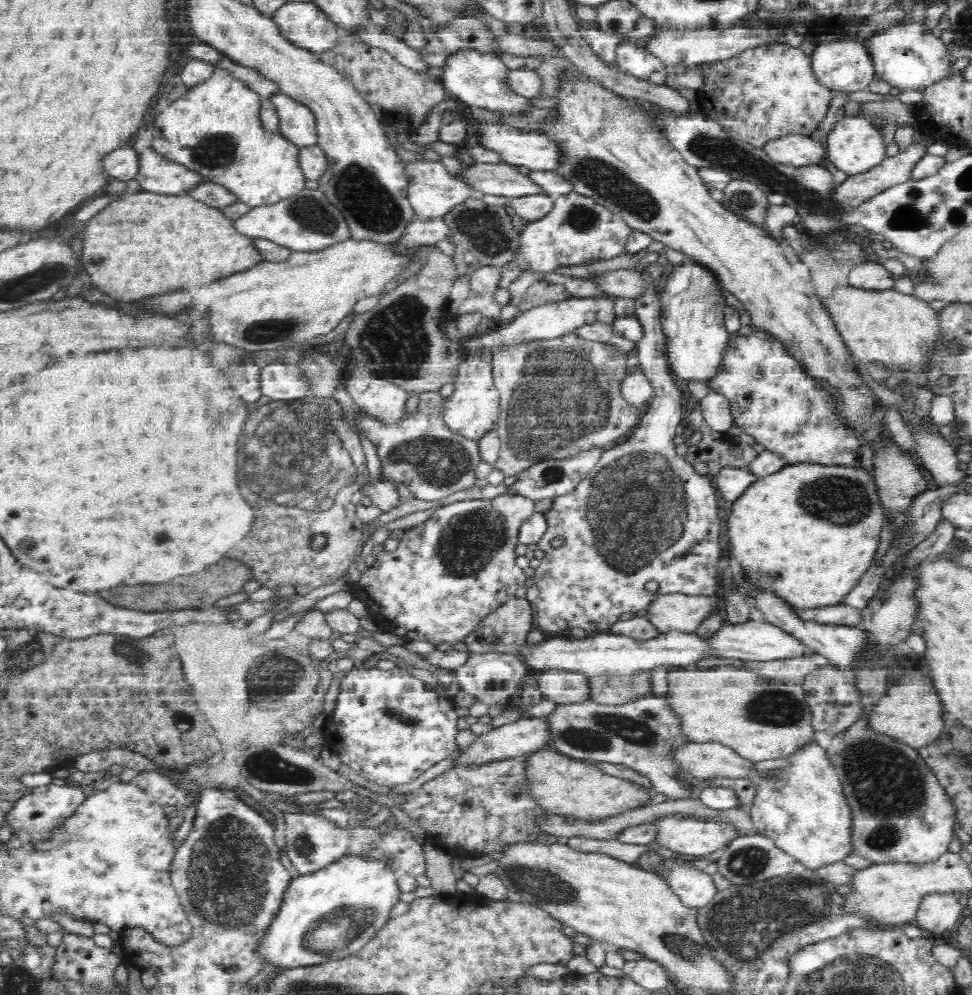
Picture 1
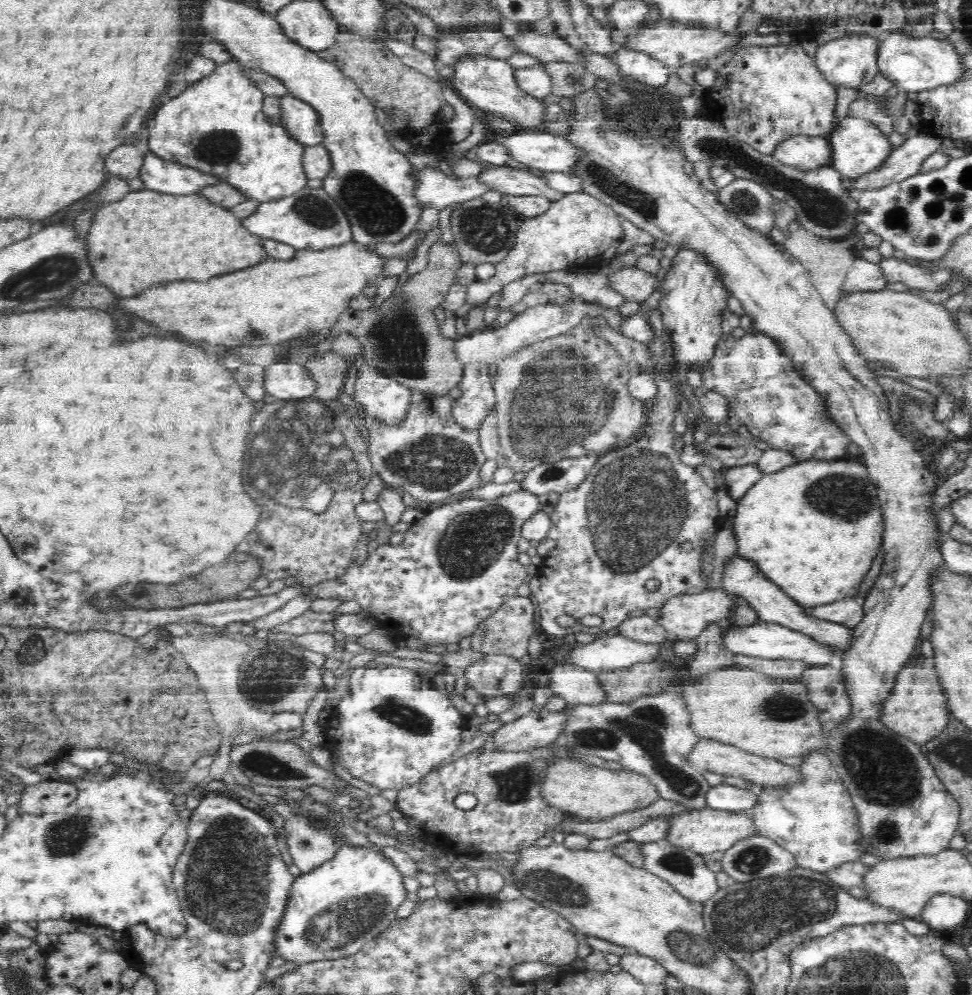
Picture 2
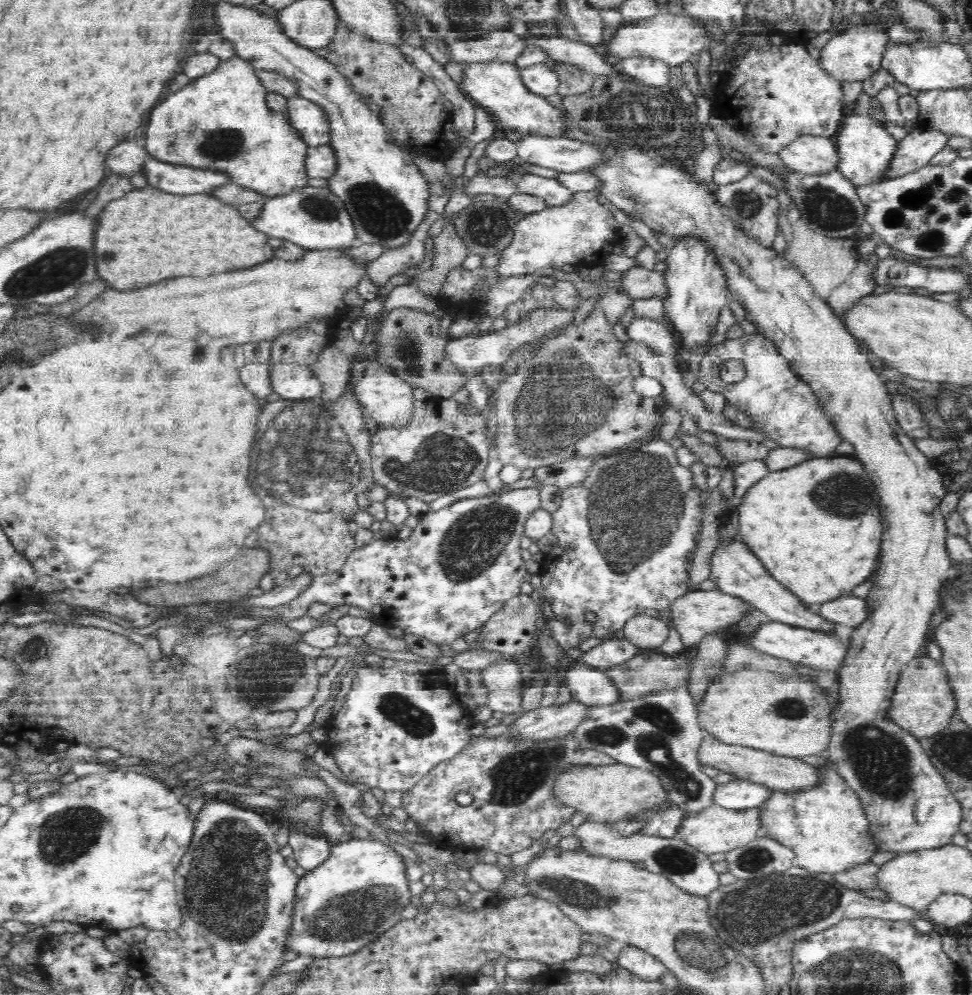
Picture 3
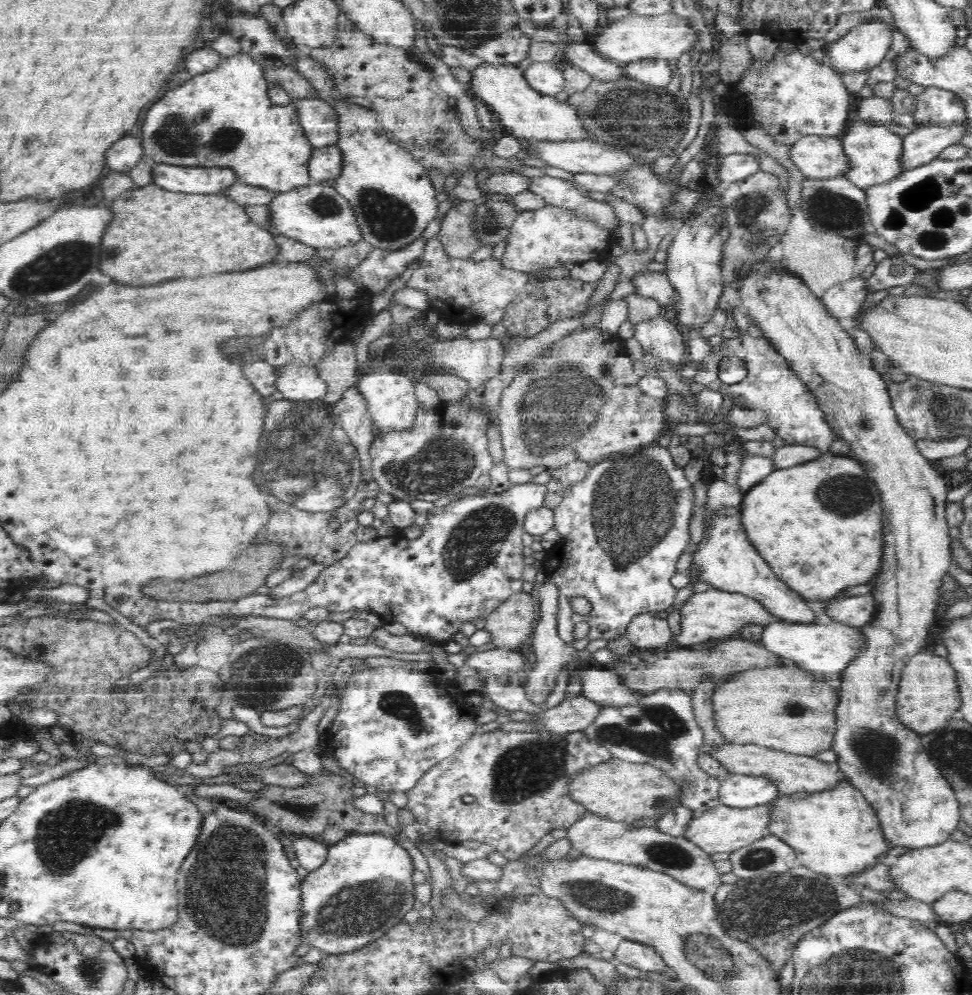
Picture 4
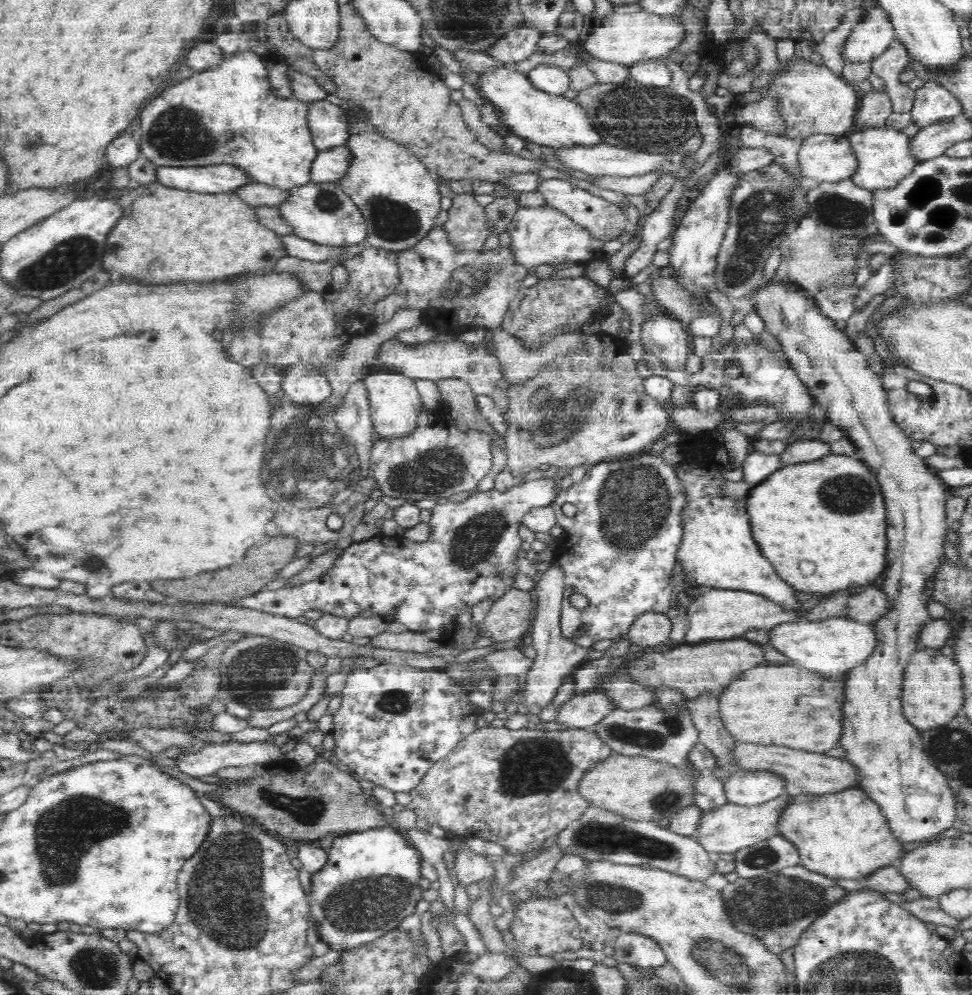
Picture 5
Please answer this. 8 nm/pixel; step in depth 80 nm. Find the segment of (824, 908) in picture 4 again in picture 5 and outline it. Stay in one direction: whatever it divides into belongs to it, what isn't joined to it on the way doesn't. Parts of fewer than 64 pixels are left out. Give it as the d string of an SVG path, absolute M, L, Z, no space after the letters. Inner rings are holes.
M796 866L772 872L759 878L741 878L729 883L722 891L726 911L738 929L759 936L766 946L780 955L793 946L800 934L818 918L819 914L842 898L845 890L836 880Z

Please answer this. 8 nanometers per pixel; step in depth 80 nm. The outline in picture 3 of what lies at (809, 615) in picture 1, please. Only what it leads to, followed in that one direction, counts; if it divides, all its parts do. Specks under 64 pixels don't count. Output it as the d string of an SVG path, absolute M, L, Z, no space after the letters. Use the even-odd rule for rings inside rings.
M849 593L821 604L819 614L830 623L855 629L869 619L870 605L866 598Z

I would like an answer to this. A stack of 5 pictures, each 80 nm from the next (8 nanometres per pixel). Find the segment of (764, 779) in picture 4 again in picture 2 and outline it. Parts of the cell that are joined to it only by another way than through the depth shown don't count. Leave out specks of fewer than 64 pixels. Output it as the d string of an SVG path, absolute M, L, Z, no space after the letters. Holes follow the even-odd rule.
M721 784L709 790L707 804L710 808L724 811L746 811L756 807L761 799L760 790L755 786Z

